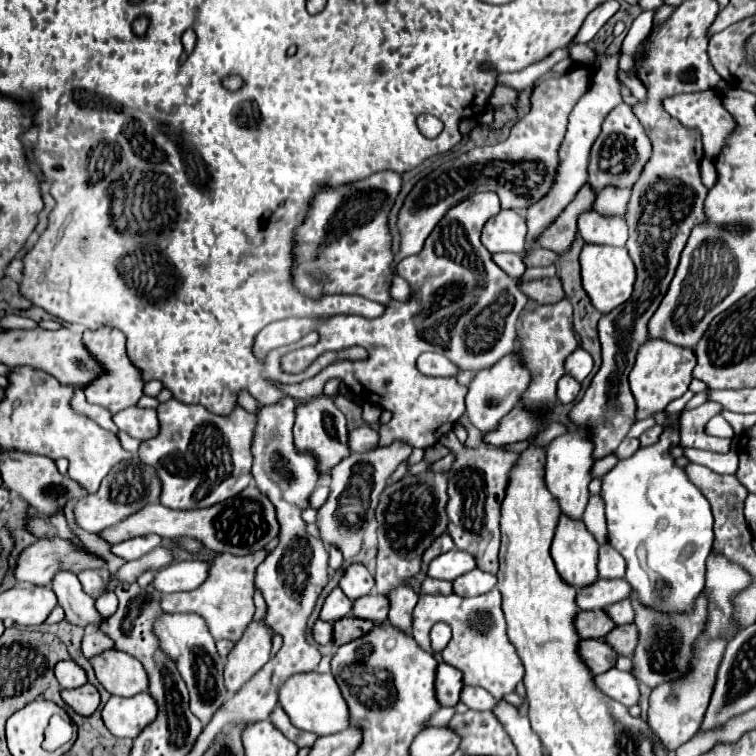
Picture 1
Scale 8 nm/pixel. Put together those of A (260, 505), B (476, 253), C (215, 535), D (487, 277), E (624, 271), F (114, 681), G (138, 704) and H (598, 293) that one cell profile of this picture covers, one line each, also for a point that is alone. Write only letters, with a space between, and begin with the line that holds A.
A C
B D
E H
F
G

